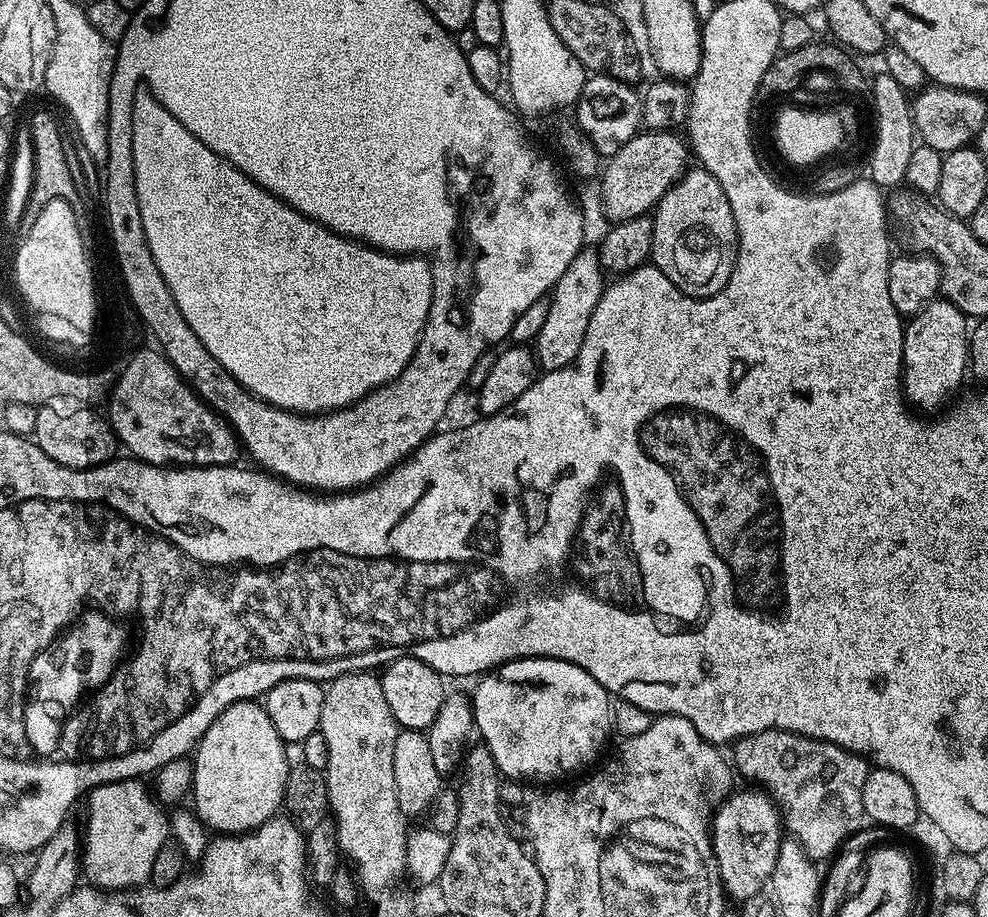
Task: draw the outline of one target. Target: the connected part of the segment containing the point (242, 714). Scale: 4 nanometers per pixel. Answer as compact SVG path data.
M256 700L231 704L208 727L194 749L190 796L196 799L195 813L213 833L250 832L281 811L290 767L284 748L286 742Z

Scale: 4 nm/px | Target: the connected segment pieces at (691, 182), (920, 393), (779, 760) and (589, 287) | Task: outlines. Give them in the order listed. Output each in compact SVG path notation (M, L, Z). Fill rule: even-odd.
M689 167L657 203L650 260L686 296L713 296L726 286L736 264L736 223L722 186L705 168ZM715 276L716 284L708 284Z
M945 298L932 300L911 317L904 332L902 369L902 387L911 403L936 404L961 382L970 360L970 328L966 323L964 312Z
M767 728L765 732L741 736L731 748L730 760L735 771L739 775L741 772L746 779L753 780L756 784L764 784L763 791L778 809L789 837L796 832L810 832L810 828L818 828L816 832L838 832L838 828L846 828L846 835L850 837L865 827L866 817L860 789L866 786L866 778L870 771L869 761L865 757L839 748L837 744L825 740L811 740L809 736L799 736L796 732L782 732L778 728Z
M581 247L579 254L570 262L550 294L551 308L536 339L537 363L545 371L567 368L569 364L575 363L577 352L581 349L589 328L589 318L593 316L593 308L606 287L599 251L595 247L588 247Z

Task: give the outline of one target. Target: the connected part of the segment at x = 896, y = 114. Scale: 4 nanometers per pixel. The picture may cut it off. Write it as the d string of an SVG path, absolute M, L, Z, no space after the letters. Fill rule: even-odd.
M881 72L871 85L876 129L868 174L871 174L869 177L877 187L887 190L888 187L905 181L906 165L916 147L915 128L906 90L892 75Z

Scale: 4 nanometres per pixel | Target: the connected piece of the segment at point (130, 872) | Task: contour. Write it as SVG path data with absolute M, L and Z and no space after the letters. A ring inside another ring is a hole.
M116 780L112 784L103 784L93 788L88 799L92 810L88 816L88 832L86 828L85 850L82 854L82 872L89 876L93 885L105 890L120 890L125 886L144 886L150 880L150 866L154 866L154 858L164 844L169 843L169 817L159 808L161 805L154 799L153 793L144 789L145 781Z

